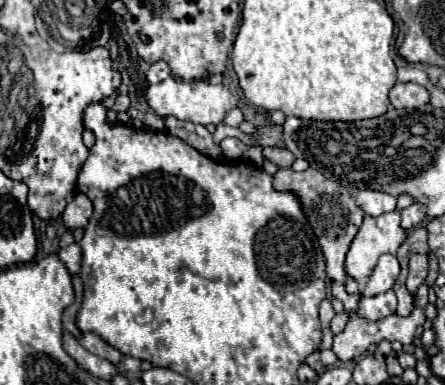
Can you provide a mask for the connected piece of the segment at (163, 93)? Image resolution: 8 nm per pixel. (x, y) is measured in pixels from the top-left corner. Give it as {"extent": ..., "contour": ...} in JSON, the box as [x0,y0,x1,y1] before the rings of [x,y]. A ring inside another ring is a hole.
{"extent":[146,78,236,124],"contour":[[[166,78],[158,84],[152,84],[146,90],[146,100],[152,106],[152,110],[166,118],[166,116],[174,116],[178,120],[190,120],[194,124],[220,124],[224,120],[224,114],[236,106],[236,98],[234,94],[224,86],[224,84],[210,84],[208,80],[180,80],[180,78]]]}

